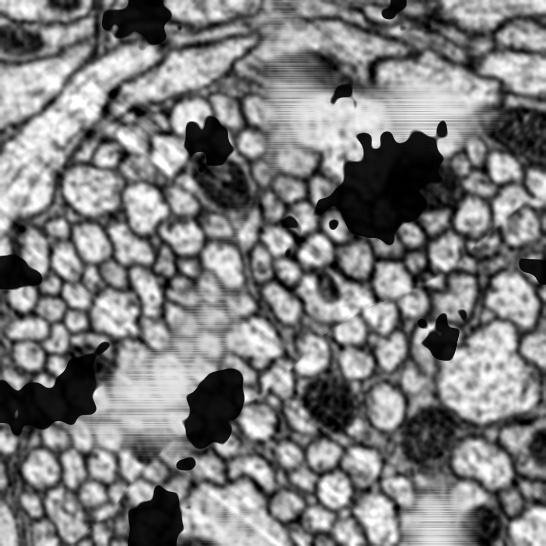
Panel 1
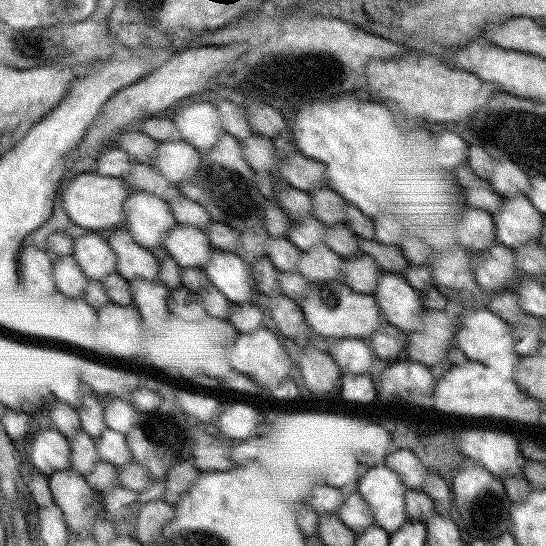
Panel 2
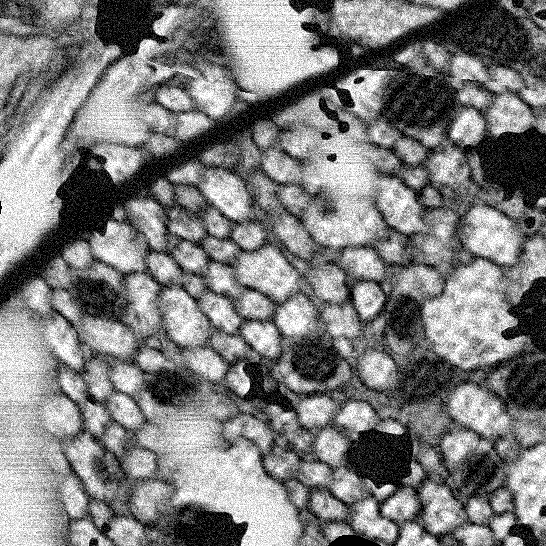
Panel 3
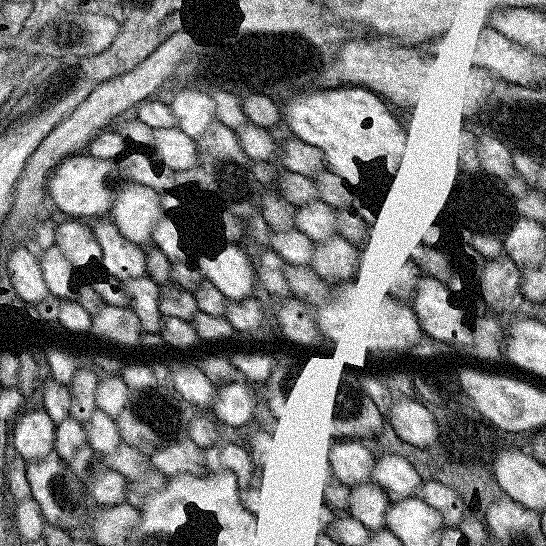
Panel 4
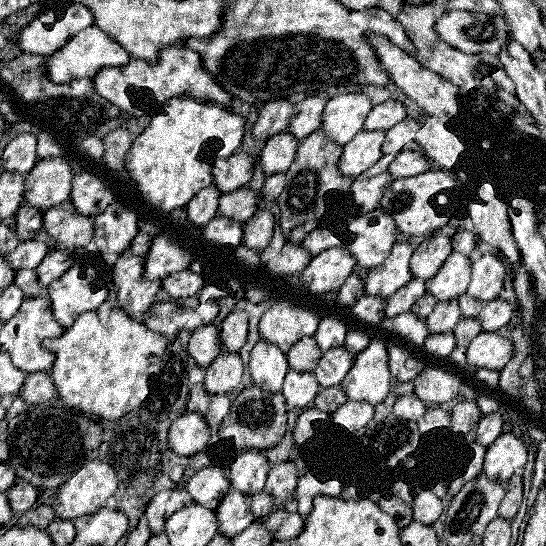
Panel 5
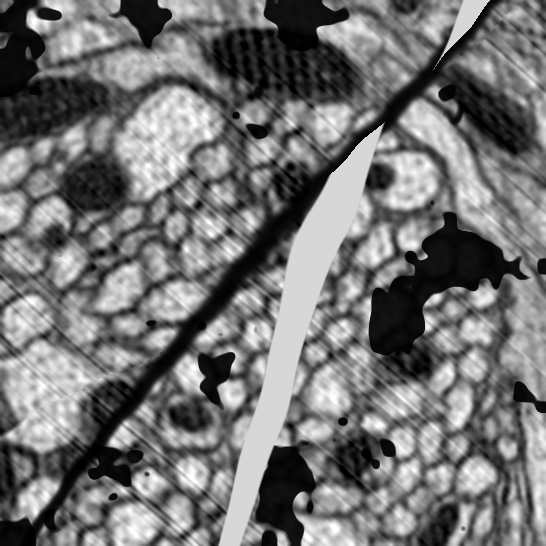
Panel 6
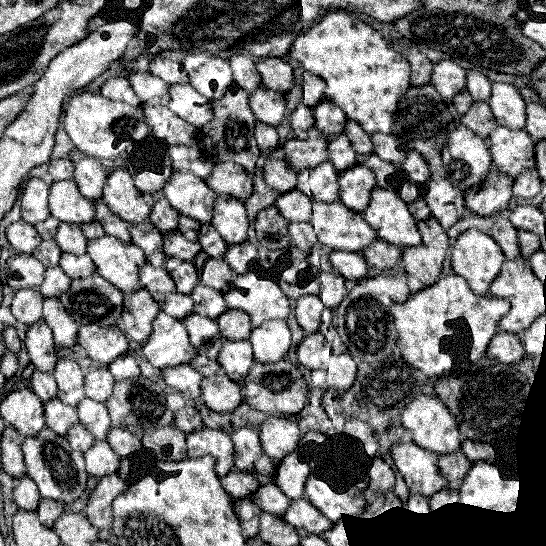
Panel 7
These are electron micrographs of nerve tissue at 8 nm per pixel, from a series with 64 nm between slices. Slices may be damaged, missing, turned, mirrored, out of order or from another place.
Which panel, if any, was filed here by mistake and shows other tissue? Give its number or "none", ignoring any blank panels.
none

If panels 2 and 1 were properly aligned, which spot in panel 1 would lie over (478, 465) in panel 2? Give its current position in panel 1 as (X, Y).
(476, 485)

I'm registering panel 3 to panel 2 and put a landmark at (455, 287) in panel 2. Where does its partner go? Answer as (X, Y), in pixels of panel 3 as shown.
(448, 182)

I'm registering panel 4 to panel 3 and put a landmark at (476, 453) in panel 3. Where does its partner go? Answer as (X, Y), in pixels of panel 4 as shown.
(519, 524)

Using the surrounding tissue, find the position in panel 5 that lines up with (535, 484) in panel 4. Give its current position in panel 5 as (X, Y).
(81, 489)

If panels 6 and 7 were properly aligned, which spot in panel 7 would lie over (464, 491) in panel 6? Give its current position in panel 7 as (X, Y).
(32, 425)

